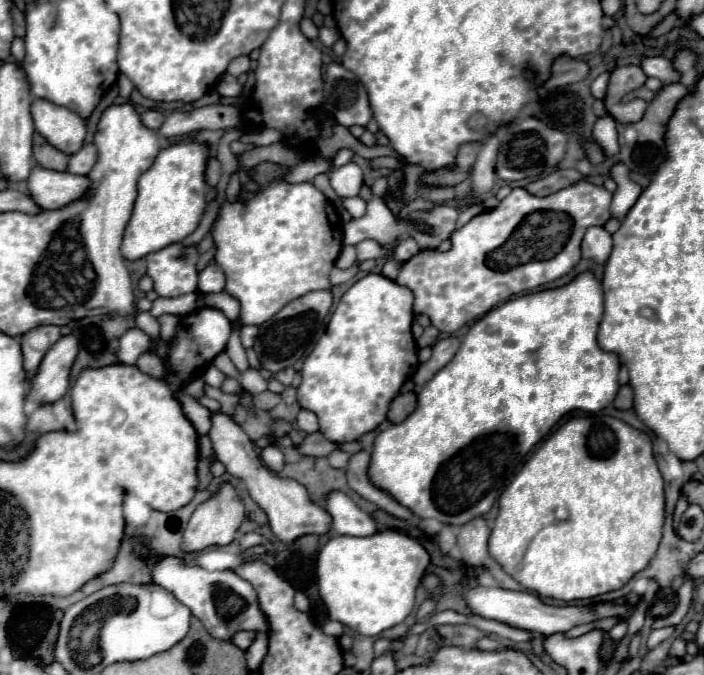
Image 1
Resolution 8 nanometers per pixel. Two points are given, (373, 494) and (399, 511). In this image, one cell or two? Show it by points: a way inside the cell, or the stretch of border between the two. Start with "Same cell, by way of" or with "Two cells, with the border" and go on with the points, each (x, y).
Same cell, by way of (386, 500)

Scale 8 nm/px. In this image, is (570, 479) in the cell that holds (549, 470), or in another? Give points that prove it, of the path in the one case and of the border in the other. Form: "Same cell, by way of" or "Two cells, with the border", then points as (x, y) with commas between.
Same cell, by way of (559, 480)

